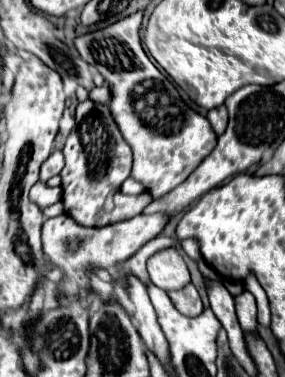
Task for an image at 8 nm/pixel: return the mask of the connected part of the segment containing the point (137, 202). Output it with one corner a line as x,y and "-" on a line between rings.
84,100
76,108
76,126
74,132
66,138
64,144
66,166
60,172
62,178
62,204
80,226
100,228
130,220
140,214
152,198
128,198
120,192
120,184
130,176
132,168
132,150
122,138
116,122
106,104
94,104

